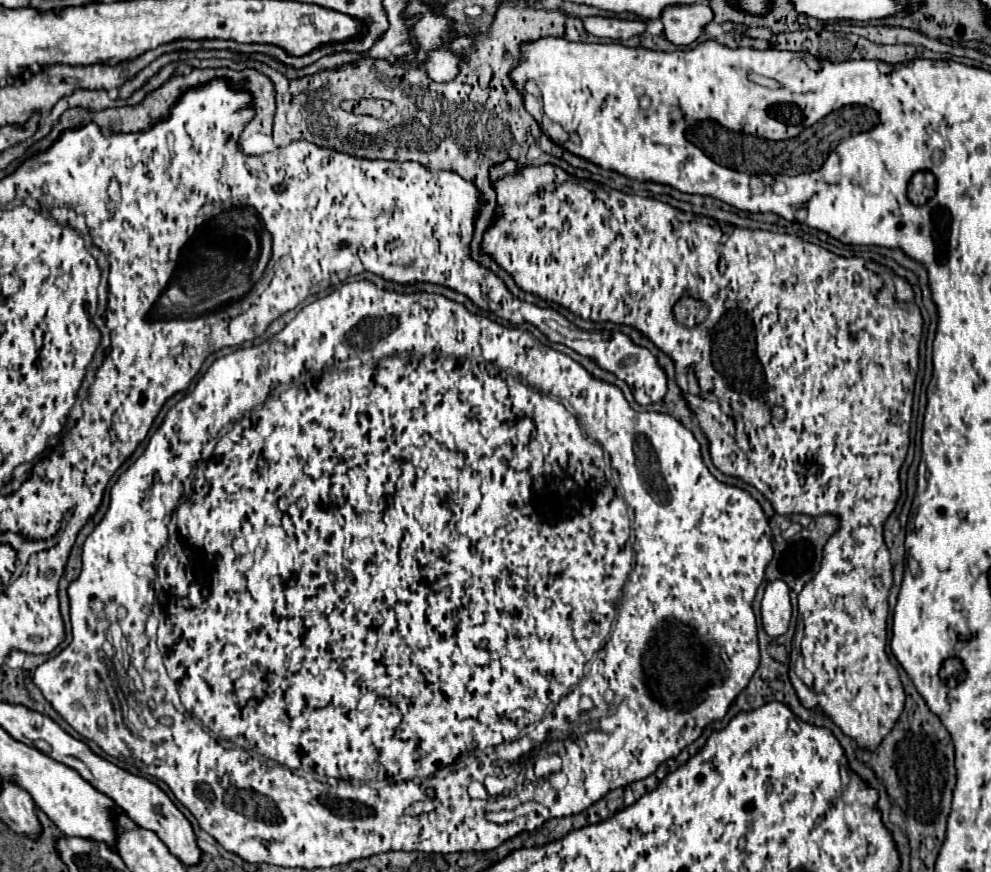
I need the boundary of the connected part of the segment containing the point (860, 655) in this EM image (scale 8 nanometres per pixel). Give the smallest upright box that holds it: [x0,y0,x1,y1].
[482,161,922,751]

